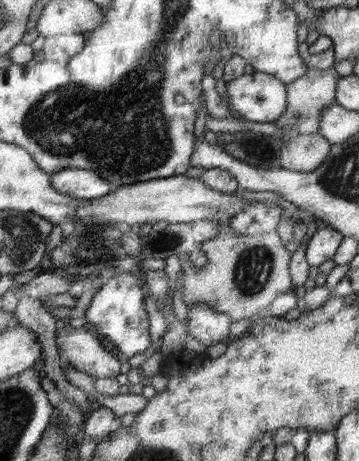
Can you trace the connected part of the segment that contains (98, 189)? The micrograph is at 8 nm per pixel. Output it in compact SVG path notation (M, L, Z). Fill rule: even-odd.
M67 168L53 174L53 187L58 193L74 199L98 199L111 193L110 181L88 169Z

